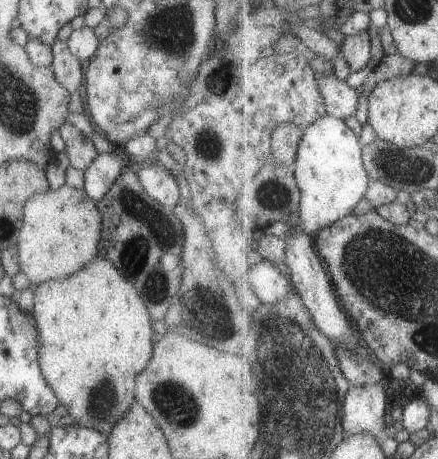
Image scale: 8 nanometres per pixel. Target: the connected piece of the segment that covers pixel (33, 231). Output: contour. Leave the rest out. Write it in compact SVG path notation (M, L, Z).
M66 184L58 190L46 190L30 196L23 204L22 226L18 232L19 267L32 284L62 280L96 258L100 238L100 213L95 202L83 190Z

